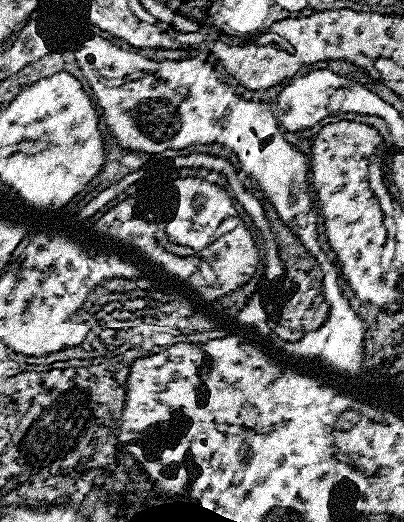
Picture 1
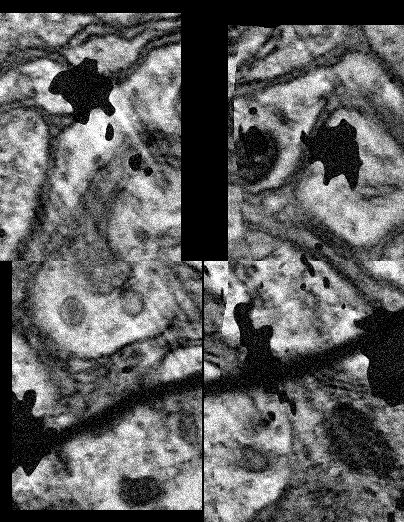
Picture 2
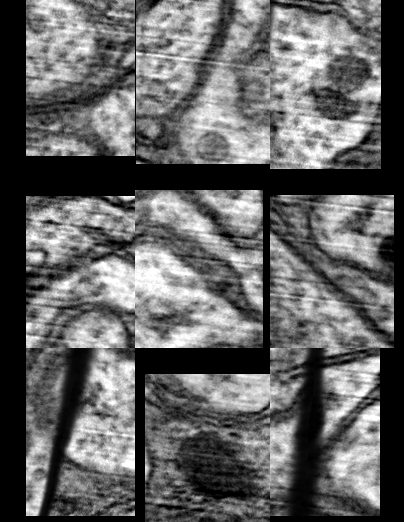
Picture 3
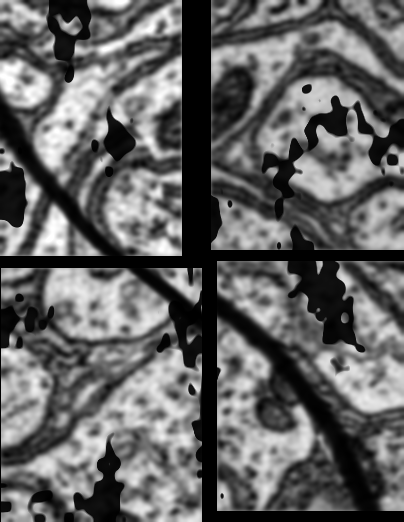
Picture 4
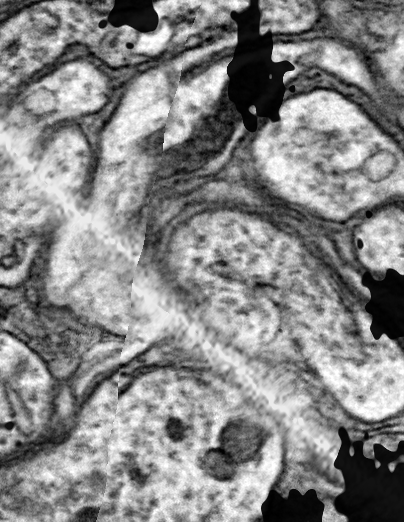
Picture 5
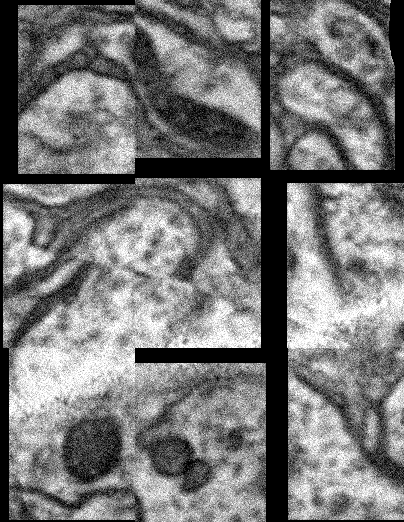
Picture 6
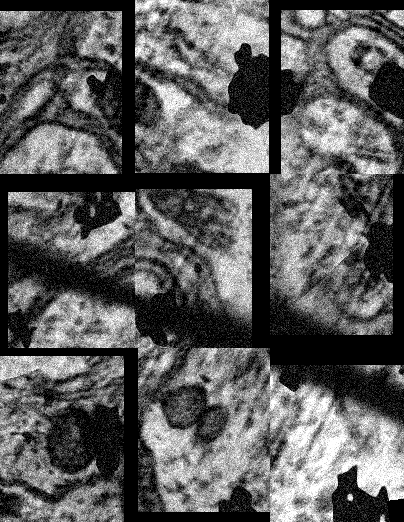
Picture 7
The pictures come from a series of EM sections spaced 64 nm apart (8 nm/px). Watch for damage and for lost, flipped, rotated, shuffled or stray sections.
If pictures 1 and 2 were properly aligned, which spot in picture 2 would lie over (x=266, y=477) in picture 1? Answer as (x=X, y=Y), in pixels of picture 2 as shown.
(x=166, y=447)

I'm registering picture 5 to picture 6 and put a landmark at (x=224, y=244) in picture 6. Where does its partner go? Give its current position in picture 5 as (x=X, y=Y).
(x=151, y=267)

